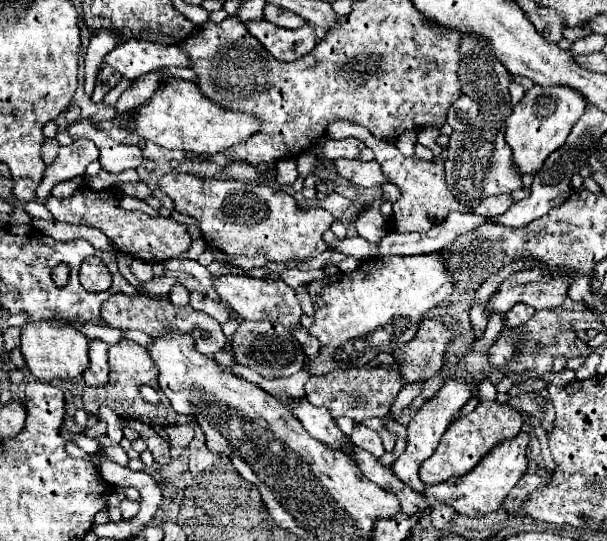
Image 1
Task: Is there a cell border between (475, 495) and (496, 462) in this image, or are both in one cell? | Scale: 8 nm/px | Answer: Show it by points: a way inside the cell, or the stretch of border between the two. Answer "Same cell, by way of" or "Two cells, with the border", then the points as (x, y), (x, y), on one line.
Same cell, by way of (491, 482)

